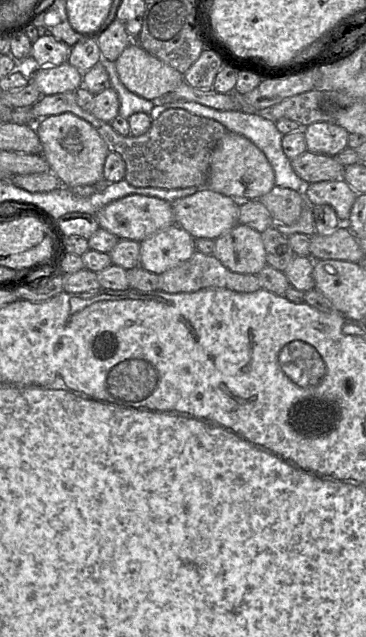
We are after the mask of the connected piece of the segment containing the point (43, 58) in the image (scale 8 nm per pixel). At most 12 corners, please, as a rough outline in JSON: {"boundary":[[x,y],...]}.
{"boundary":[[51,34],[32,43],[29,67],[68,61],[70,48]]}

